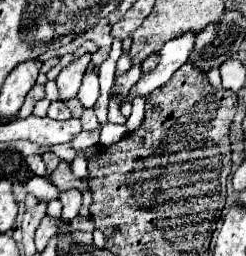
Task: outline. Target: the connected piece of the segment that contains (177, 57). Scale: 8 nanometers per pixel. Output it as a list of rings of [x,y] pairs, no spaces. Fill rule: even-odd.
[[[190,31],[188,35],[180,35],[178,39],[166,43],[160,51],[158,67],[152,73],[140,77],[140,81],[130,89],[128,99],[134,99],[134,95],[148,97],[156,87],[162,87],[174,75],[174,71],[180,69],[190,59],[190,51],[194,49],[194,39],[196,33]]]

